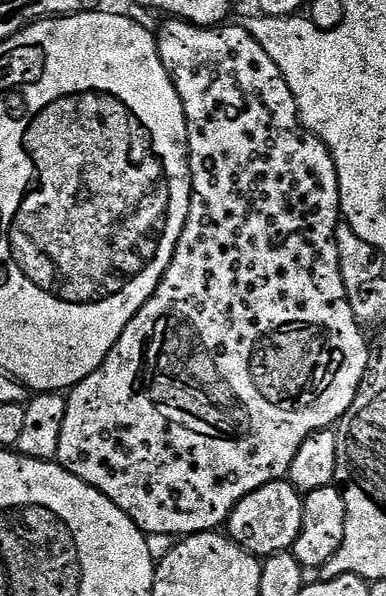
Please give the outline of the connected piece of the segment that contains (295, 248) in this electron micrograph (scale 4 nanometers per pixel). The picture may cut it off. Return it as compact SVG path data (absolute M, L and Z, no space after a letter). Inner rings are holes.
M176 17L166 20L157 31L157 42L159 45L159 56L165 65L165 69L171 74L173 85L181 97L181 105L187 122L187 153L191 161L191 204L189 205L189 217L185 221L185 229L175 246L175 252L171 263L164 273L163 279L157 285L155 292L149 297L149 301L129 321L129 325L121 333L121 337L113 345L111 352L105 357L105 361L89 377L85 377L77 386L70 388L66 396L67 408L65 409L64 424L61 425L60 447L57 456L59 466L69 473L73 473L81 481L85 481L93 489L97 489L113 505L117 505L128 515L139 527L140 531L147 535L165 533L176 537L199 535L203 531L213 531L222 528L227 518L233 513L233 509L249 493L261 489L270 483L277 483L287 479L287 470L293 465L293 457L297 457L297 449L301 449L301 441L309 437L315 431L322 431L338 424L343 415L353 405L353 401L359 392L361 381L367 372L367 356L369 354L369 339L363 336L364 328L355 319L353 309L350 308L349 297L346 293L345 281L342 280L341 261L338 259L338 243L335 240L338 225L341 222L339 210L339 178L335 162L331 156L331 150L319 140L314 133L307 130L299 118L299 106L289 89L285 85L285 77L281 77L281 69L273 65L273 57L261 49L261 45L247 31L246 26L227 27L228 25L216 25L213 27L197 27L194 23L188 23Z

